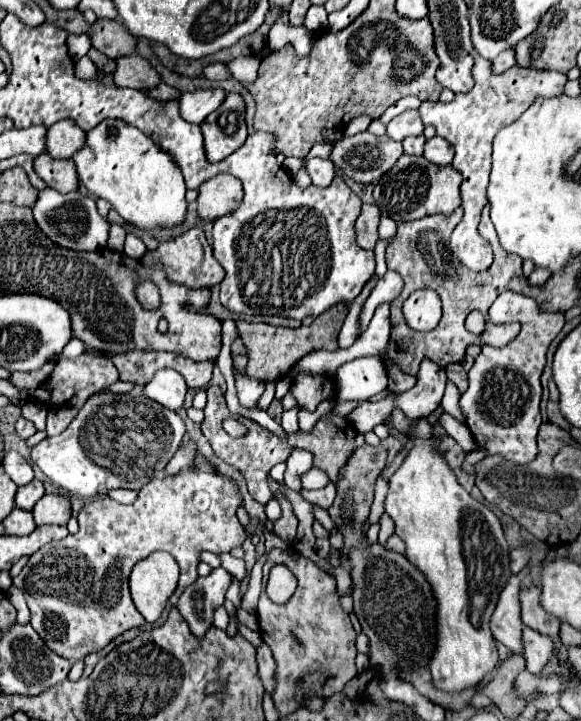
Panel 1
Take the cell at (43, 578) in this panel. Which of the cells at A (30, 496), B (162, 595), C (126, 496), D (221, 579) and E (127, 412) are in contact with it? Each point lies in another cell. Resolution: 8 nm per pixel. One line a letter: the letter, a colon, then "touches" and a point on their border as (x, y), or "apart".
A: apart
B: touches (130, 573)
C: touches (121, 502)
D: touches (192, 583)
E: touches (148, 482)

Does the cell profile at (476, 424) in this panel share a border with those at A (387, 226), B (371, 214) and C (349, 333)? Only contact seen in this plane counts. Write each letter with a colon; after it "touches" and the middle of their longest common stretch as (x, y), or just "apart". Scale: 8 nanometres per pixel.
A: apart
B: apart
C: apart

